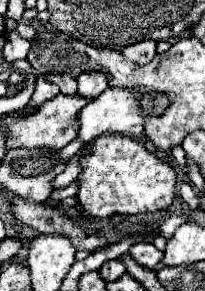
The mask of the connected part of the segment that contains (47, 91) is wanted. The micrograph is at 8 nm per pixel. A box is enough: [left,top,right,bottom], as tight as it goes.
[24,75,60,111]

